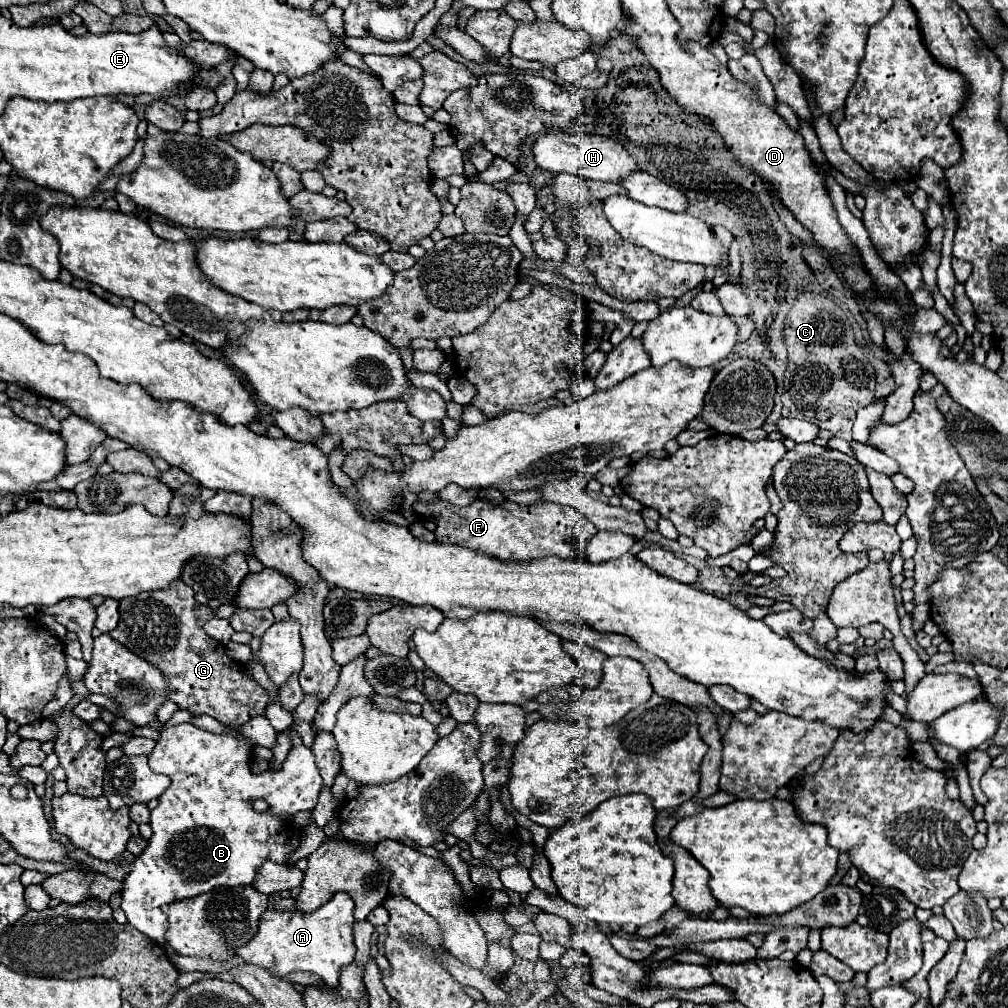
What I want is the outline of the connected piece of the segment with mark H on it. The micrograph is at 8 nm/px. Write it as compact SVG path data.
M543 134L533 144L535 162L553 172L567 172L579 178L591 178L591 180L603 180L603 182L623 182L625 176L631 176L631 172L637 172L637 160L615 140L605 136L571 136L571 134Z

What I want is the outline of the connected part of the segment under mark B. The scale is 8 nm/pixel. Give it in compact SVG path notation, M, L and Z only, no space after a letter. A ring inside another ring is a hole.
M177 724L161 732L161 740L149 756L149 768L167 774L171 786L159 796L157 808L151 810L153 836L149 838L149 846L133 860L121 888L121 908L129 924L155 942L165 944L167 930L167 916L159 906L199 896L217 886L249 886L265 860L287 864L293 854L289 844L293 828L289 828L287 818L299 810L313 810L323 786L313 752L307 746L291 748L279 772L255 774L249 760L249 744L231 734L213 734L193 724ZM255 798L263 798L269 804L269 810L255 812L251 808L251 800Z

